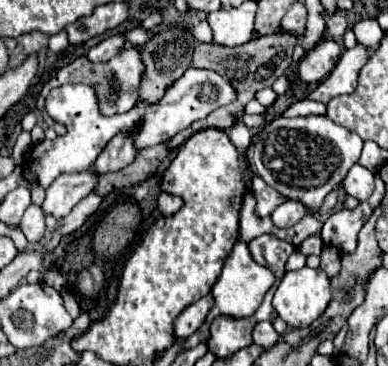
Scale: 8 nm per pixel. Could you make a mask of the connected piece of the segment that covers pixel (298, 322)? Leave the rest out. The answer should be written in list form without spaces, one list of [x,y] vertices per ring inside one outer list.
[[[302,267],[298,271],[290,271],[282,277],[280,285],[276,287],[272,305],[278,313],[280,319],[286,321],[286,325],[294,327],[294,329],[302,329],[312,325],[328,307],[328,301],[332,299],[330,295],[330,281],[326,277],[326,273],[322,269],[310,269],[310,267]]]

